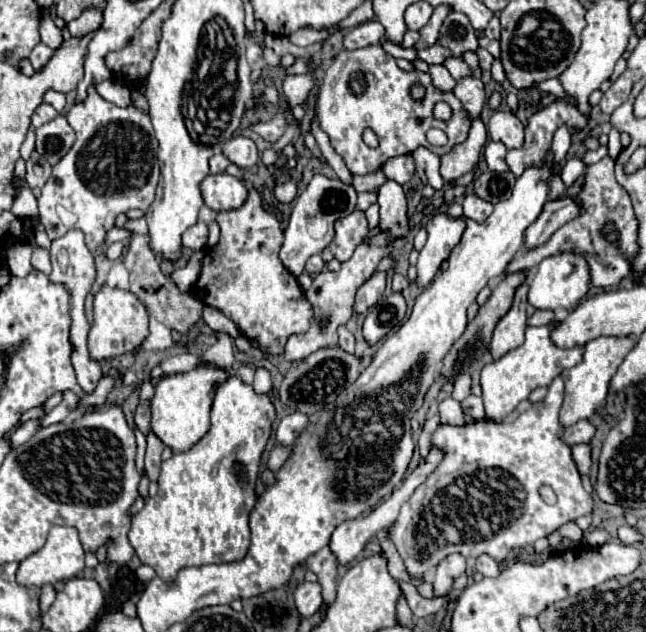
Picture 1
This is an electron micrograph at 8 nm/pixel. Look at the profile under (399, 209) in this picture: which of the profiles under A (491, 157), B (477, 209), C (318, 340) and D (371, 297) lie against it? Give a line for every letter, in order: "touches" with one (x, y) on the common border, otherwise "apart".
A: apart
B: apart
C: touches (387, 235)
D: apart

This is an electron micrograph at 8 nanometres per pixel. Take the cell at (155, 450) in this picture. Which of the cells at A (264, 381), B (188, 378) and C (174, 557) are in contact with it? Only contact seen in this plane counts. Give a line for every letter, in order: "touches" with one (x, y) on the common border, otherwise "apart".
A: apart
B: touches (158, 437)
C: touches (159, 472)

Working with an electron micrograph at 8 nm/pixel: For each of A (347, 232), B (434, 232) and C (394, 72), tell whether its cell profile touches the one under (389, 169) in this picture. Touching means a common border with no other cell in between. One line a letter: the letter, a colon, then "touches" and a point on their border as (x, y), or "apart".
A: apart
B: apart
C: touches (395, 157)

